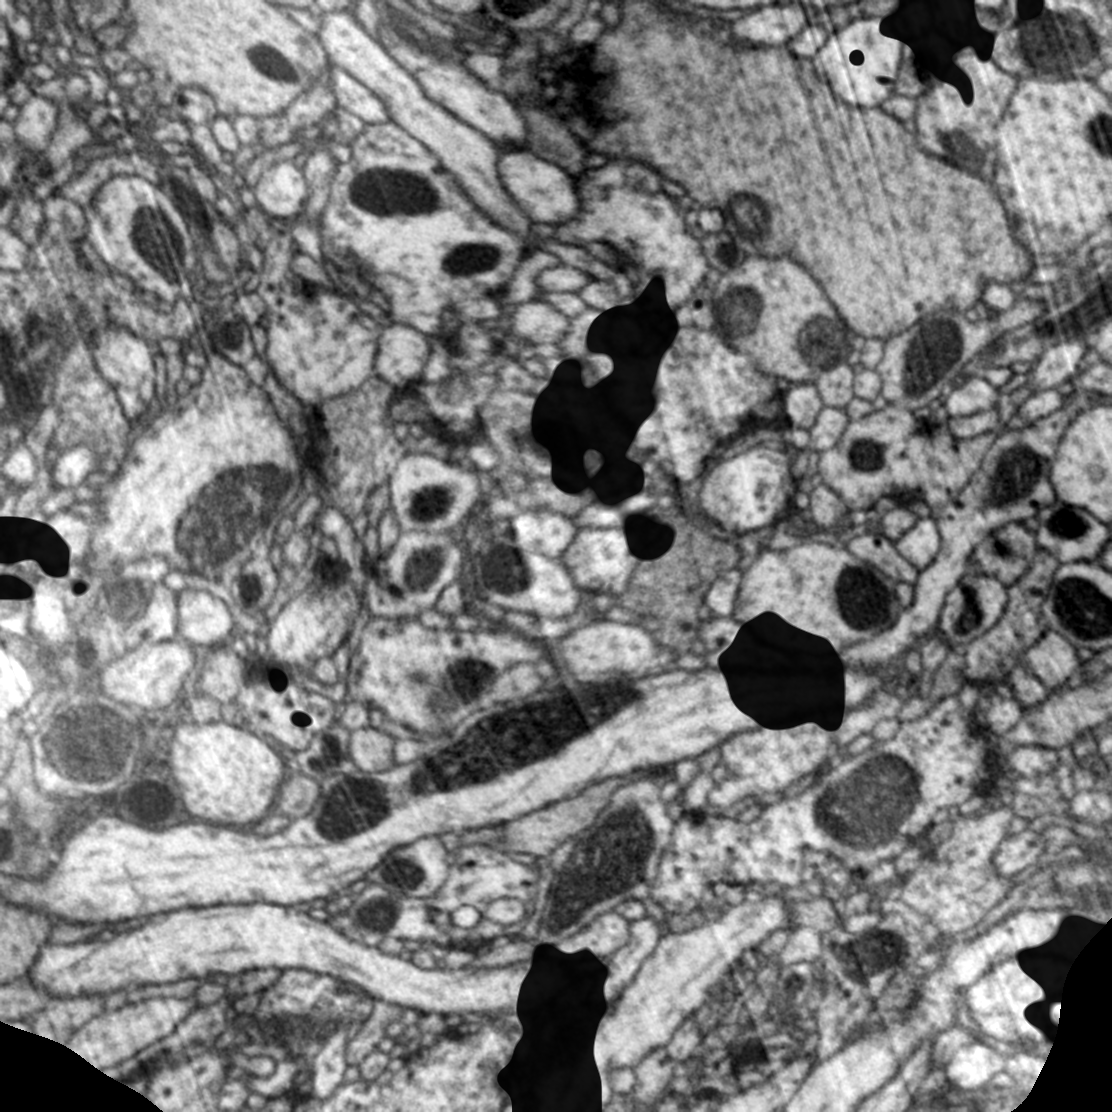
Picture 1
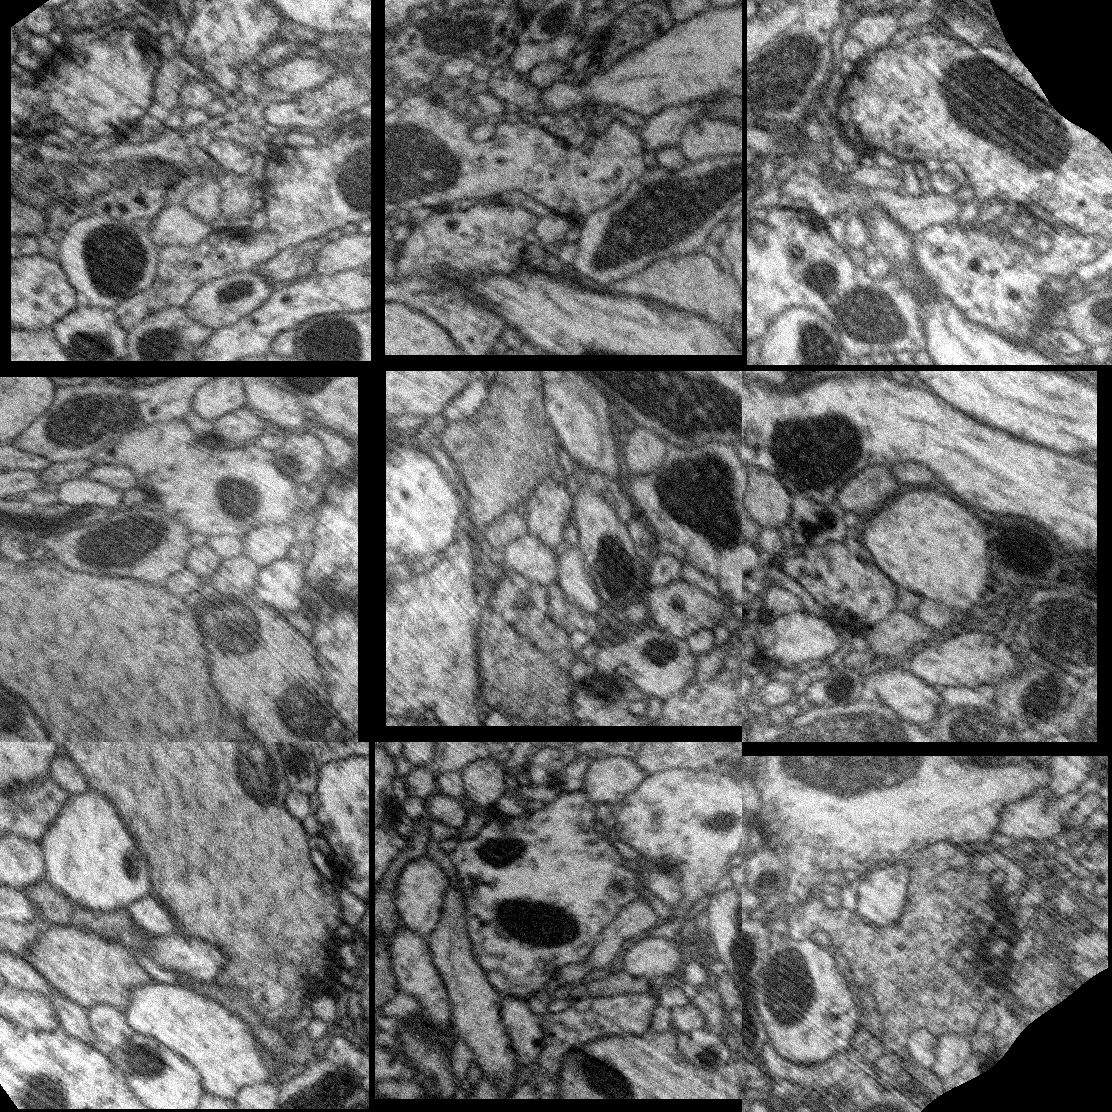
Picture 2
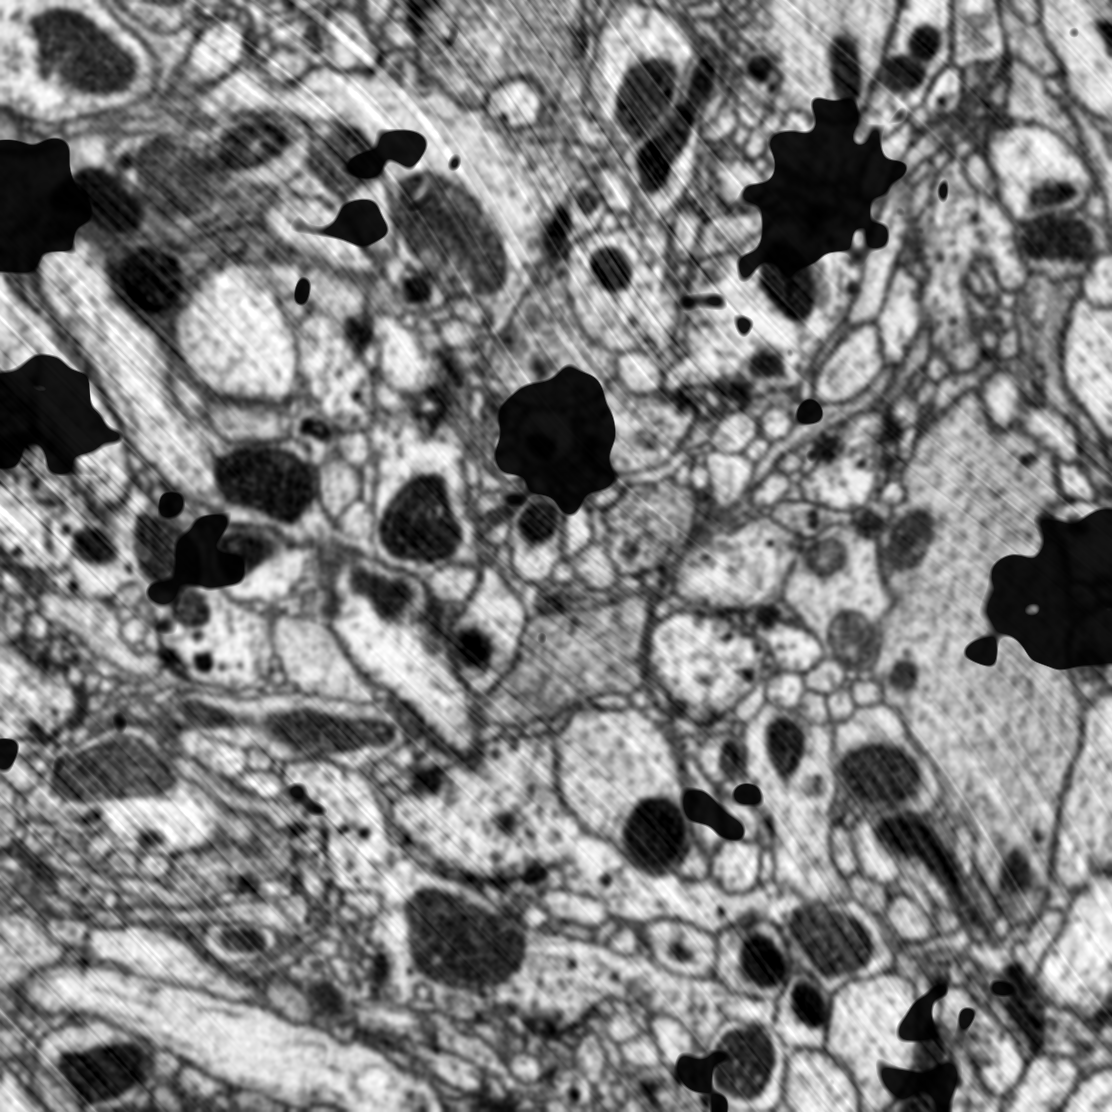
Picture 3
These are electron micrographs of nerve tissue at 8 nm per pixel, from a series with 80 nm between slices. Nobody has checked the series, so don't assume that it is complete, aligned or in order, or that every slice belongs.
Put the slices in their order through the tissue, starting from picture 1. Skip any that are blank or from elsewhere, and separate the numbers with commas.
1, 2, 3

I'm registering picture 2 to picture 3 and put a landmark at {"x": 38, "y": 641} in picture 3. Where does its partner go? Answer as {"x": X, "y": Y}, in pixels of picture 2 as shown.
{"x": 926, "y": 168}

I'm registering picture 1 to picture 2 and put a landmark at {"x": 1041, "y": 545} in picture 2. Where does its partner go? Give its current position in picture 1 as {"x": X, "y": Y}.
{"x": 138, "y": 819}

